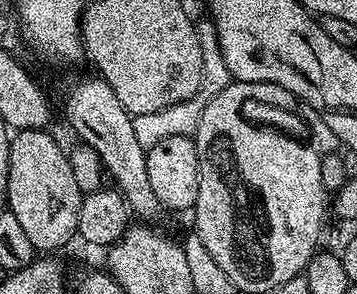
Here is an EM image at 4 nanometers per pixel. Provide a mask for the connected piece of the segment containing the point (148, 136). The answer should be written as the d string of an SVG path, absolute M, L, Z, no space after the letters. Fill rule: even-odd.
M203 18L197 21L198 41L200 42L200 50L202 51L202 81L196 90L196 94L192 94L192 98L188 98L184 102L176 102L164 106L164 110L152 110L152 114L140 114L134 117L134 129L136 130L136 142L140 142L142 148L148 149L156 146L156 142L162 141L163 138L180 138L181 136L193 137L194 131L200 126L200 117L204 114L204 106L208 106L208 102L212 102L212 98L216 98L216 94L220 94L220 90L224 90L224 86L228 86L232 82L232 77L228 66L224 62L224 54L218 45L218 34L214 30L214 22L209 18Z

